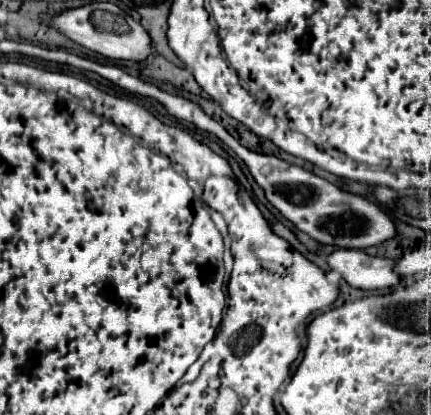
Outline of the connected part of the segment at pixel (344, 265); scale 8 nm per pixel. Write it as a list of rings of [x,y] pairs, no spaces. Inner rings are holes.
[[[337,249],[327,257],[327,263],[333,271],[357,289],[391,289],[401,277],[395,273],[395,261],[385,257],[369,257],[365,251],[355,249]]]

